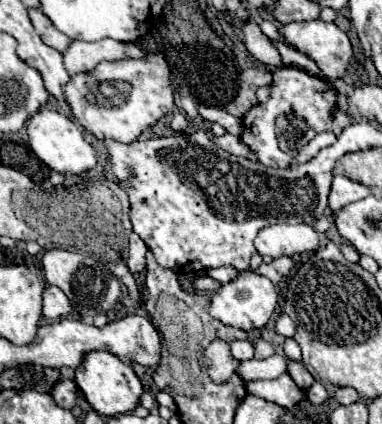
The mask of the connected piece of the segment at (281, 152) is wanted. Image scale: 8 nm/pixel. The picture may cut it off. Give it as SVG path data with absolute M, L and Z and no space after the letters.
M282 67L274 71L270 99L266 103L256 105L244 115L242 141L258 155L262 165L286 169L290 167L290 159L298 151L298 147L306 145L310 139L314 139L314 135L330 131L334 111L336 111L336 91L328 81L310 75L298 67Z

